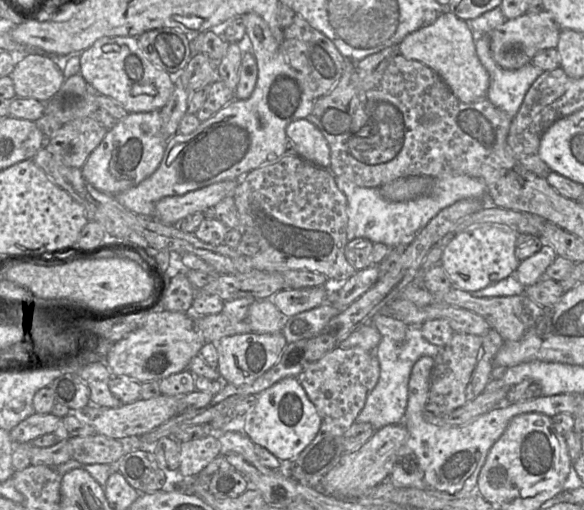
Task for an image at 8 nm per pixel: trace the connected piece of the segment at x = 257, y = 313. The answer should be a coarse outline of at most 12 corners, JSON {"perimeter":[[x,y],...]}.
{"perimeter":[[271,299],[252,302],[246,322],[258,334],[280,333],[287,318]]}

